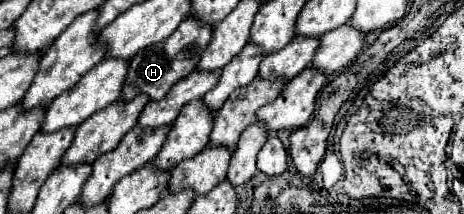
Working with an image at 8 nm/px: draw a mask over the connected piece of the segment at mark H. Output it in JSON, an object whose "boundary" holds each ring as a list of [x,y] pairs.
{"boundary":[[[185,18],[167,40],[163,40],[159,44],[153,44],[147,50],[141,50],[129,62],[129,72],[127,72],[127,78],[125,78],[125,84],[123,84],[121,100],[129,102],[139,94],[147,94],[149,102],[163,100],[165,94],[169,92],[169,88],[175,82],[179,82],[181,78],[185,78],[193,72],[195,64],[199,62],[201,52],[209,44],[209,40],[211,40],[211,26],[201,26],[193,18]]]}

